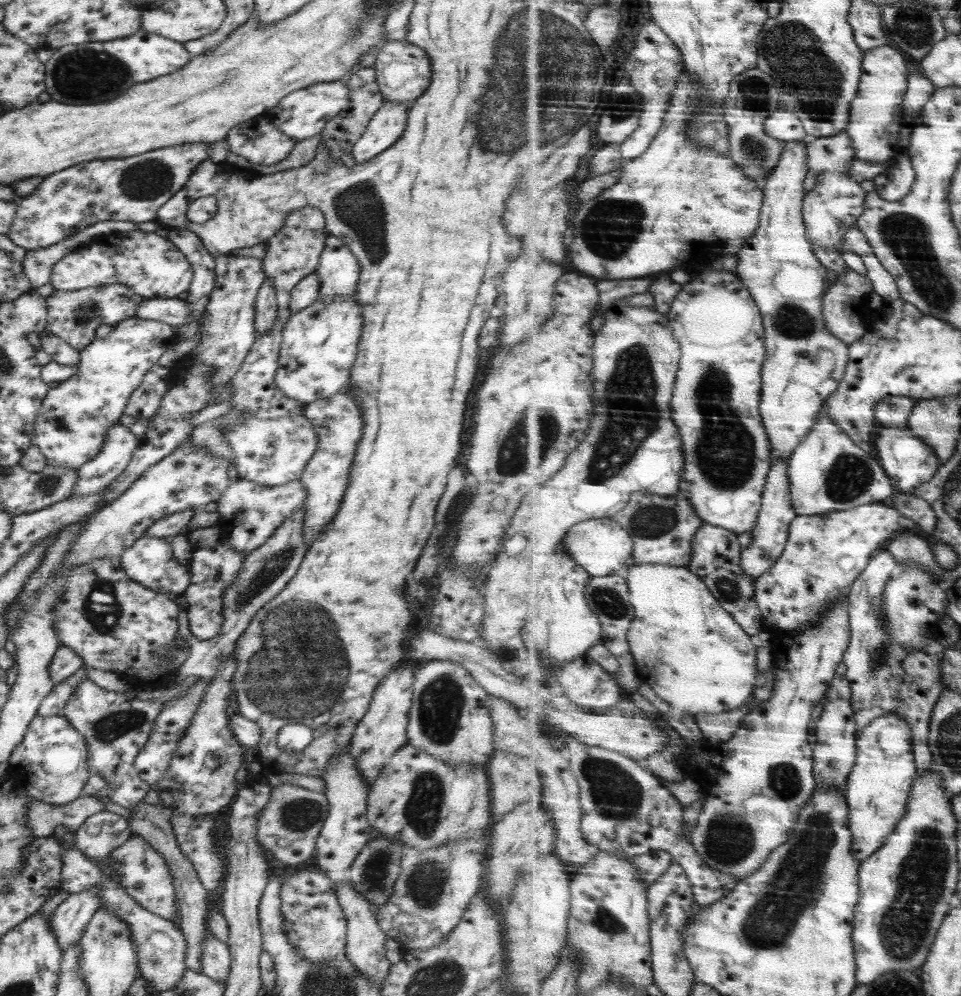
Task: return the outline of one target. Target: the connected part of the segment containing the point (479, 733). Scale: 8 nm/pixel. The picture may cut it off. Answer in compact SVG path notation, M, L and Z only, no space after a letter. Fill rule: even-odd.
M429 660L417 663L413 696L409 711L407 743L426 751L430 760L446 765L478 765L482 767L494 752L494 731L488 708L489 695L477 680L462 666L448 660Z

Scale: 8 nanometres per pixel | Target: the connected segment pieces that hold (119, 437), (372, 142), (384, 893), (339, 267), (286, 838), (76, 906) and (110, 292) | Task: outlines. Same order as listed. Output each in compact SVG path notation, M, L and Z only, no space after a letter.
M113 424L106 433L100 452L77 468L77 481L70 496L94 494L109 487L132 460L139 439L123 425Z
M385 100L374 113L358 142L350 146L350 153L358 164L365 163L394 145L407 125L407 112L412 102Z
M379 835L367 842L366 846L358 853L348 870L348 881L371 904L376 912L392 896L394 885L400 876L403 852L401 844Z
M329 235L315 270L320 279L319 300L353 294L359 282L360 264L344 241Z
M281 784L271 790L266 806L256 822L256 840L290 870L296 869L315 854L315 842L329 813L329 802L322 792L293 784Z
M100 886L70 894L51 914L50 924L58 946L64 951L79 942L94 913L101 908Z
M122 284L101 285L74 291L55 290L45 298L46 329L80 352L95 340L96 329L102 324L114 327L121 320L134 317L142 299L146 298Z

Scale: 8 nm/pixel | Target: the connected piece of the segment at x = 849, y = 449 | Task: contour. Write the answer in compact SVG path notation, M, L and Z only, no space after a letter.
M825 409L818 424L804 439L789 460L790 480L793 484L793 503L799 515L818 515L840 510L855 509L865 504L882 503L895 498L894 503L916 524L923 527L924 538L932 539L938 524L937 512L932 505L913 494L901 492L893 477L885 471L876 453L868 452L844 431L844 428Z

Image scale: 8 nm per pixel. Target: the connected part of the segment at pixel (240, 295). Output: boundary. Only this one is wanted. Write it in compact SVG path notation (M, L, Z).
M233 254L216 255L215 276L216 286L210 293L205 308L205 319L200 324L202 340L189 354L199 358L204 364L213 366L213 392L216 402L229 400L228 382L256 342L255 332L255 300L259 288L266 280L266 273L262 269L262 259L254 257L240 257Z

